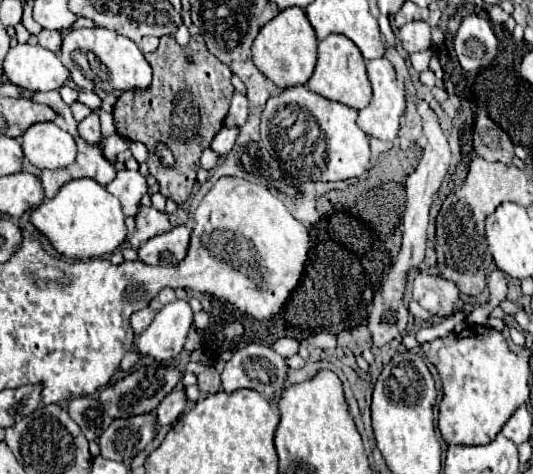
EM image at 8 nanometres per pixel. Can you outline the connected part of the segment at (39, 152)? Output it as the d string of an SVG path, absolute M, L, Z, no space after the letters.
M34 123L22 135L24 157L38 169L68 167L76 157L74 137L56 123Z

